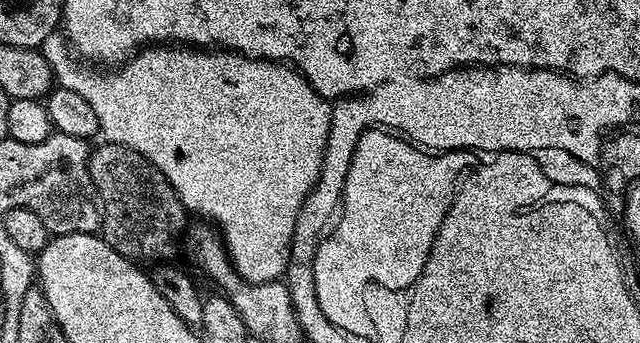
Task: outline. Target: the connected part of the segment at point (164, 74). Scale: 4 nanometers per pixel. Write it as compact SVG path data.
M55 33L46 38L41 45L41 53L54 71L57 86L72 89L72 93L80 93L88 105L96 113L98 130L101 138L108 143L126 146L135 150L152 163L164 175L172 189L180 197L187 212L198 214L216 224L225 244L234 268L250 283L272 283L281 280L286 274L286 266L290 260L290 242L296 225L296 213L300 213L300 205L308 197L308 193L316 185L320 177L321 162L324 161L324 149L328 145L328 129L330 128L331 100L321 99L312 89L312 85L302 76L301 71L272 59L252 59L248 55L239 55L236 51L225 49L199 49L193 45L147 45L137 52L129 61L117 69L110 69L107 75L97 75L94 71L82 71L83 64L72 54L72 48L62 33Z

